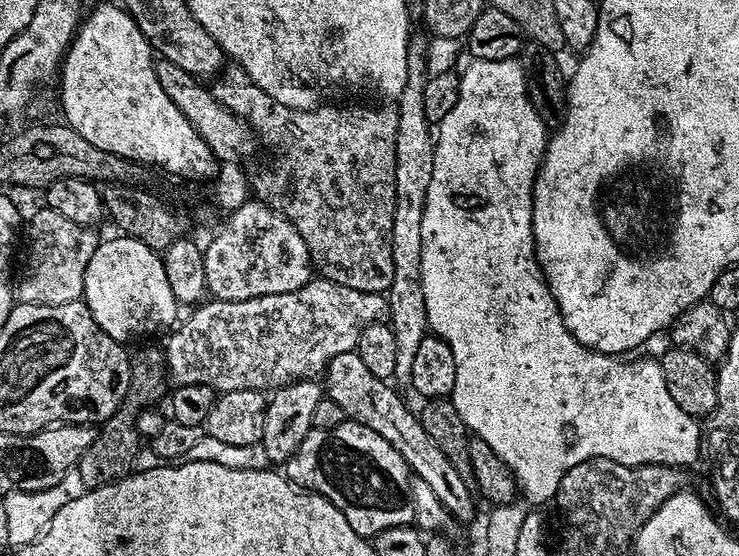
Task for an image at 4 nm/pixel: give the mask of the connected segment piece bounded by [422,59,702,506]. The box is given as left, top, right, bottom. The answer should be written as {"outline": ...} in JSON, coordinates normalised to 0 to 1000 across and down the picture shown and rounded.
{"outline":[[[639,108],[629,119],[628,129],[622,137],[622,169],[620,183],[614,183],[614,191],[609,196],[609,205],[604,205],[604,212],[598,212],[598,219],[593,227],[593,236],[587,245],[587,315],[582,318],[582,342],[576,342],[576,385],[571,385],[571,536],[576,536],[576,572],[579,574],[581,592],[595,610],[602,612],[609,622],[609,629],[614,637],[614,658],[617,671],[614,673],[614,701],[610,709],[610,723],[614,737],[620,737],[620,752],[625,752],[625,759],[633,768],[635,779],[643,790],[658,795],[658,802],[663,802],[663,809],[668,809],[668,817],[674,817],[674,824],[679,824],[682,836],[689,842],[694,856],[701,865],[702,883],[706,892],[720,905],[720,910],[731,910],[725,906],[736,906],[751,894],[756,869],[760,867],[762,854],[766,853],[773,840],[777,840],[782,831],[793,831],[798,824],[808,820],[809,824],[825,824],[838,835],[846,835],[850,840],[869,838],[870,835],[894,835],[896,838],[907,838],[922,845],[930,844],[930,835],[936,835],[942,826],[949,826],[950,820],[950,777],[945,764],[943,750],[928,745],[928,737],[923,737],[923,730],[917,730],[917,723],[912,723],[912,716],[907,716],[907,701],[901,701],[901,680],[896,680],[896,665],[893,664],[892,646],[884,647],[850,647],[855,644],[840,644],[834,637],[821,633],[808,633],[805,626],[794,626],[788,615],[782,615],[782,608],[777,608],[777,601],[771,601],[771,594],[766,594],[766,579],[760,572],[760,565],[752,549],[750,529],[744,522],[744,514],[736,504],[736,495],[731,484],[731,475],[725,468],[725,437],[723,435],[723,414],[720,412],[720,351],[723,349],[723,327],[725,315],[731,304],[731,295],[736,290],[736,272],[742,266],[743,232],[736,228],[733,212],[728,212],[728,198],[723,198],[723,191],[714,174],[714,156],[709,146],[709,124],[702,110],[697,108]]]}

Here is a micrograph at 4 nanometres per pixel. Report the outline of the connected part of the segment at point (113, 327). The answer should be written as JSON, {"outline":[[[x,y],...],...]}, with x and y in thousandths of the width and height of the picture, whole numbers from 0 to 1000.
{"outline":[[[162,421],[158,426],[139,430],[116,478],[111,538],[127,579],[133,579],[149,608],[164,615],[175,615],[183,604],[200,604],[221,590],[231,592],[240,581],[241,545],[230,522],[218,462],[179,424]]]}

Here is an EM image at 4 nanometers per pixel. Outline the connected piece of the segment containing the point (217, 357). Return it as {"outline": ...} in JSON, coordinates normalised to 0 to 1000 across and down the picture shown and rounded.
{"outline":[[[424,500],[414,514],[387,529],[360,529],[355,536],[332,540],[287,536],[280,543],[256,559],[261,561],[254,577],[231,599],[234,604],[227,621],[221,621],[219,631],[227,656],[227,680],[234,692],[272,691],[284,694],[295,709],[311,701],[361,707],[383,691],[394,691],[396,683],[432,678],[432,669],[434,674],[452,642],[480,628],[490,594],[509,577],[518,577],[525,565],[525,543],[516,527],[479,522],[437,500]]]}

